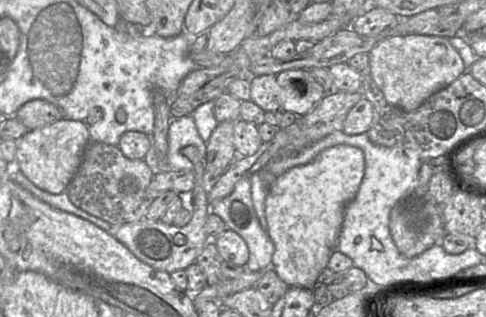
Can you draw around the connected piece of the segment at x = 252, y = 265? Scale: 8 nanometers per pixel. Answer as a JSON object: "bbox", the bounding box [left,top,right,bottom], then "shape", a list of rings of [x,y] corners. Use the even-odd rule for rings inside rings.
{"bbox":[229,201,274,272],"shape":[[[234,201],[229,209],[230,215],[235,220],[235,224],[242,227],[241,230],[234,228],[234,231],[245,241],[249,250],[249,260],[246,264],[246,270],[251,272],[265,271],[271,267],[274,253],[274,244],[268,233],[261,227],[255,213],[247,216],[247,222],[241,224],[238,218],[235,218],[234,211],[237,203]]]}

